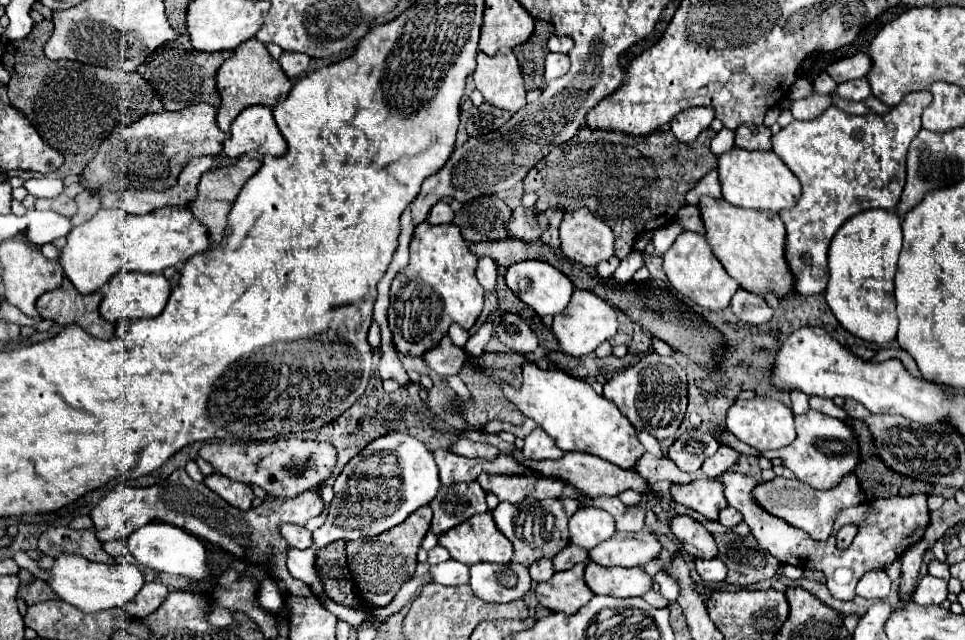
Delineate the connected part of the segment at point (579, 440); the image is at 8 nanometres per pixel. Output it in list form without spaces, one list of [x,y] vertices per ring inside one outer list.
[[[528,362],[522,366],[522,388],[516,390],[504,384],[504,394],[512,400],[528,418],[536,420],[542,430],[554,438],[556,446],[564,452],[586,452],[608,460],[620,468],[634,468],[638,458],[644,454],[644,446],[638,440],[636,428],[630,420],[604,396],[596,394],[586,380],[574,378],[558,368],[540,370]]]

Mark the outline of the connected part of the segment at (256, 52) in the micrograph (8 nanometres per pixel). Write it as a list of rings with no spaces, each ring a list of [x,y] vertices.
[[[250,38],[248,42],[240,44],[240,48],[236,48],[234,54],[220,66],[216,78],[218,78],[216,86],[218,86],[220,98],[222,98],[222,106],[216,114],[216,122],[222,132],[230,132],[230,124],[244,108],[254,106],[254,104],[274,106],[274,104],[278,104],[278,100],[284,100],[292,88],[292,82],[280,70],[278,60],[274,60],[268,54],[266,46],[256,38]]]

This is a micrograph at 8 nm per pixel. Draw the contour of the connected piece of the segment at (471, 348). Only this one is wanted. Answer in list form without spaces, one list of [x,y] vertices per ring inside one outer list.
[[[490,314],[490,318],[480,326],[480,330],[468,338],[468,342],[466,342],[466,346],[464,346],[464,354],[466,354],[468,358],[476,358],[476,356],[482,354],[482,348],[484,348],[484,344],[490,340],[492,330],[494,330],[494,326],[492,326],[492,316],[494,316],[494,314]]]

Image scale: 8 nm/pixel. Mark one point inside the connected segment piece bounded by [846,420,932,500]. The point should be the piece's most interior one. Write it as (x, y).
(876, 479)

